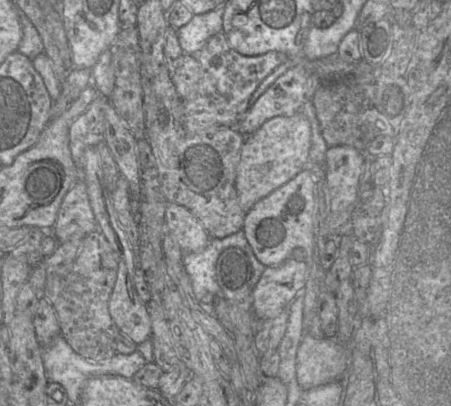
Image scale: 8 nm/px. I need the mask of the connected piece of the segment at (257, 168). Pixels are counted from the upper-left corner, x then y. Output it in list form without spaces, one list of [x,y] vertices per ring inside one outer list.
[[[301,112],[273,117],[248,135],[241,148],[236,170],[236,190],[242,209],[248,211],[256,202],[307,169],[310,148],[311,124]]]

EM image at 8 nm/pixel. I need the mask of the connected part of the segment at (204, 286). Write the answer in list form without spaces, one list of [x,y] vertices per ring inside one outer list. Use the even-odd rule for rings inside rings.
[[[242,230],[224,238],[212,237],[204,249],[183,253],[183,264],[190,277],[197,302],[214,304],[215,307],[215,296],[223,298],[215,280],[215,265],[223,250],[228,247],[239,247],[244,252],[255,255],[244,237]]]

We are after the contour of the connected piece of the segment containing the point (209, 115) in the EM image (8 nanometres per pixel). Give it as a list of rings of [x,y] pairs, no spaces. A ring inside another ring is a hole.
[[[223,31],[212,36],[205,46],[192,54],[201,65],[201,77],[193,99],[185,100],[186,131],[201,132],[213,125],[235,125],[251,105],[251,97],[275,68],[287,61],[282,52],[244,56],[230,47]]]

